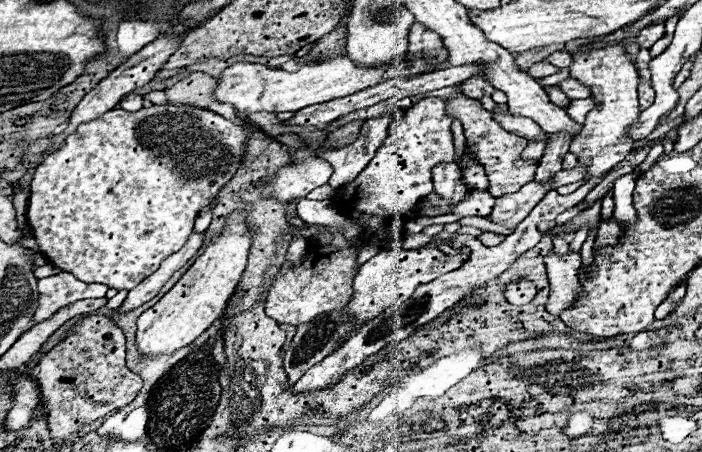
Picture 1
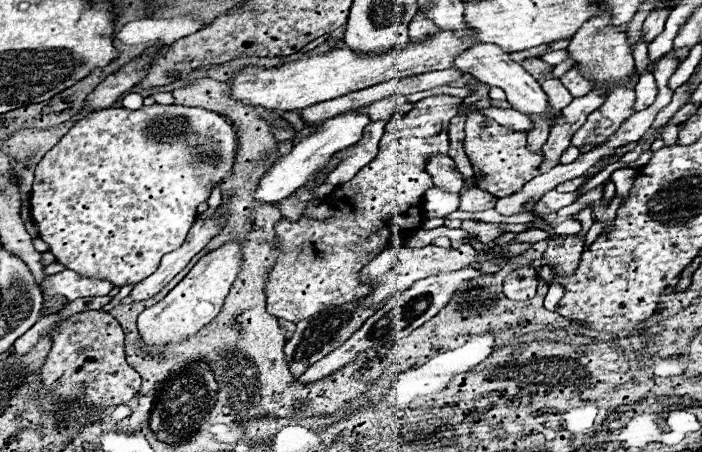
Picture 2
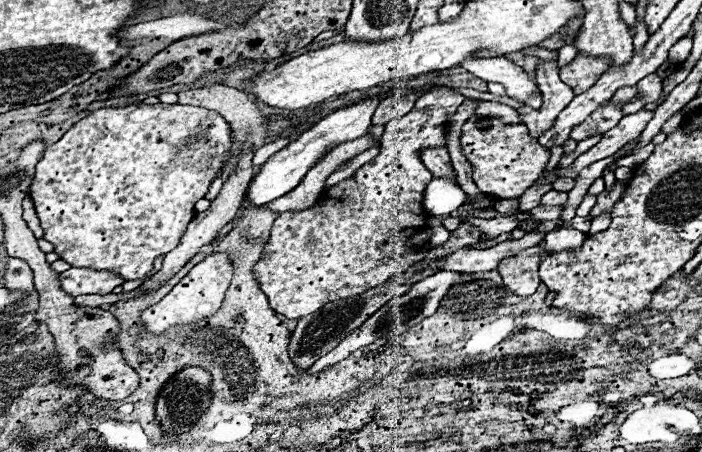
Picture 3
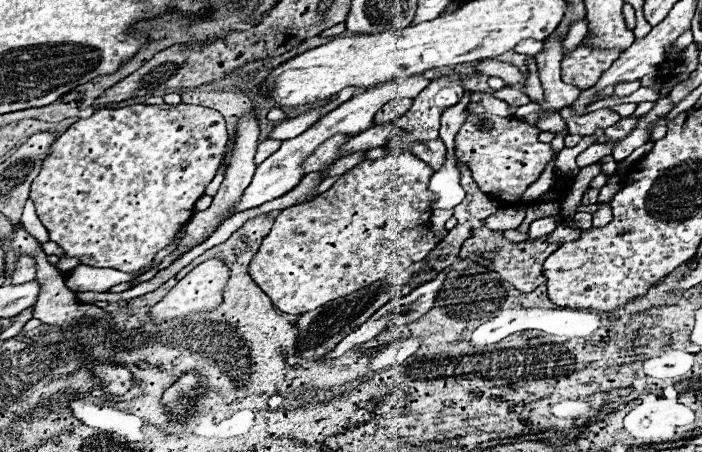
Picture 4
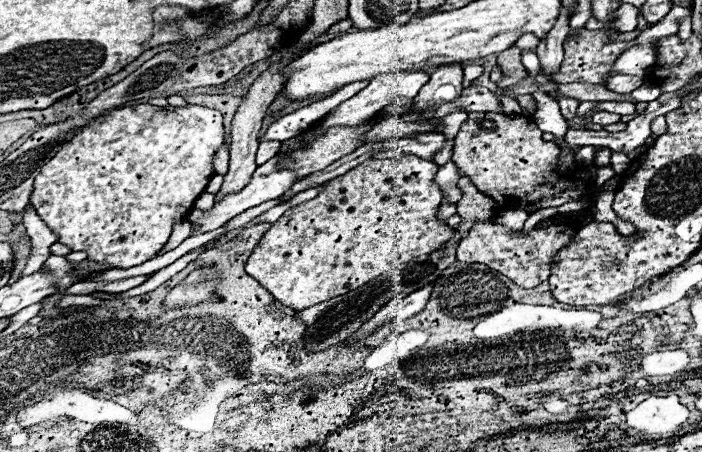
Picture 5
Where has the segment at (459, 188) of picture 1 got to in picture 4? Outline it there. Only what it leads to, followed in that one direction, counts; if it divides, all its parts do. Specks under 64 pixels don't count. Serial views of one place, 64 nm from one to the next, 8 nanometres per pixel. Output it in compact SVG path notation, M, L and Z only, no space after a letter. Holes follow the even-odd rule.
M436 140L436 142L426 142L426 144L416 144L416 146L410 146L410 150L420 158L424 160L428 166L432 166L434 170L440 170L446 162L446 146L442 140Z

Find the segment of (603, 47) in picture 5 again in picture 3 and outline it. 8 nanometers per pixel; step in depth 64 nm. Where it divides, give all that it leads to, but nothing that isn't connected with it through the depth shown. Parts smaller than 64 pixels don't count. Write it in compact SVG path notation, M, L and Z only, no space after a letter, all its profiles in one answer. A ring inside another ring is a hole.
M576 54L576 58L572 60L572 64L564 66L560 70L560 78L564 84L568 84L574 94L582 94L584 90L588 90L598 78L600 74L604 74L608 70L608 60L598 60L598 58L584 58L582 54Z

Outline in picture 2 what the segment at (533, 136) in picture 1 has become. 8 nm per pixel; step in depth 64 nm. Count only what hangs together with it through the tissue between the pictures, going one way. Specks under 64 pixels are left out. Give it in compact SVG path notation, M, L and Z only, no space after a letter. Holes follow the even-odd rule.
M482 108L482 114L500 122L502 126L506 128L512 128L512 130L518 130L518 132L530 132L534 128L534 124L530 122L530 118L526 114L520 114L516 110L510 110L510 108Z

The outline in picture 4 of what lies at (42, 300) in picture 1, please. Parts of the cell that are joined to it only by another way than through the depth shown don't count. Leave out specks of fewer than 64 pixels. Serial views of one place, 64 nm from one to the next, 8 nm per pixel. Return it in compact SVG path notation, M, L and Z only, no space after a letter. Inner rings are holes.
M76 266L66 274L66 286L72 292L108 292L112 286L134 278L136 274L120 274L120 270Z

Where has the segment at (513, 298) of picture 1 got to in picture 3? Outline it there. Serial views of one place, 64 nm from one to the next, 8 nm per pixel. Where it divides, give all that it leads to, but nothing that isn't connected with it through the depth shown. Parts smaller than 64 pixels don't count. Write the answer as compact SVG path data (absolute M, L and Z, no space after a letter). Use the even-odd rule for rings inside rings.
M540 246L528 248L516 256L506 258L506 262L500 262L498 272L504 278L506 290L510 290L514 296L532 296L540 284L538 268L540 260L546 256L546 250Z

